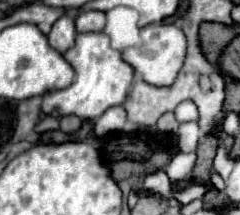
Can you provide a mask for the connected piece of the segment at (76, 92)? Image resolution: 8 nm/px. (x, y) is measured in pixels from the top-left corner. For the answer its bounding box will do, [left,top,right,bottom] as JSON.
[41,32,133,120]

